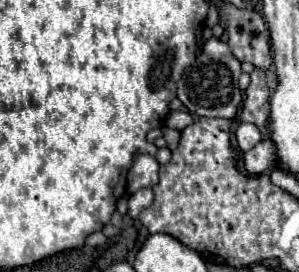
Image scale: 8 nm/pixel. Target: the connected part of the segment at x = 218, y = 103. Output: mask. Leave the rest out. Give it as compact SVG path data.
M211 38L203 52L197 56L195 64L183 72L183 78L177 82L177 96L185 104L185 108L195 116L205 118L225 118L235 120L243 94L239 90L239 76L241 76L241 62L231 54L229 46L223 40Z

